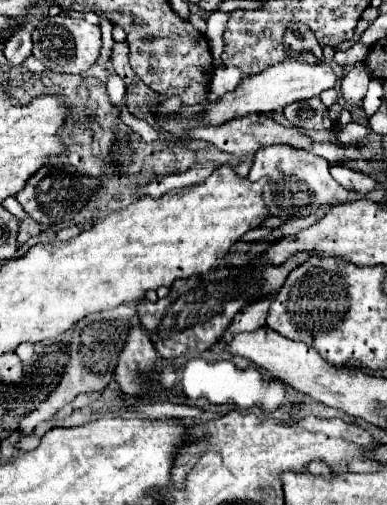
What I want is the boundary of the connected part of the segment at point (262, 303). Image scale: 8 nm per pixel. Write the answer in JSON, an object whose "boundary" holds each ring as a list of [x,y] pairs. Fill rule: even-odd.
{"boundary":[[[267,296],[265,300],[259,300],[251,306],[245,306],[241,312],[237,312],[237,316],[231,320],[229,328],[223,332],[223,336],[219,338],[223,344],[229,344],[233,340],[233,336],[237,336],[239,332],[255,332],[259,328],[265,326],[265,318],[267,318],[267,310],[269,310],[269,302],[275,300],[273,296]]]}

